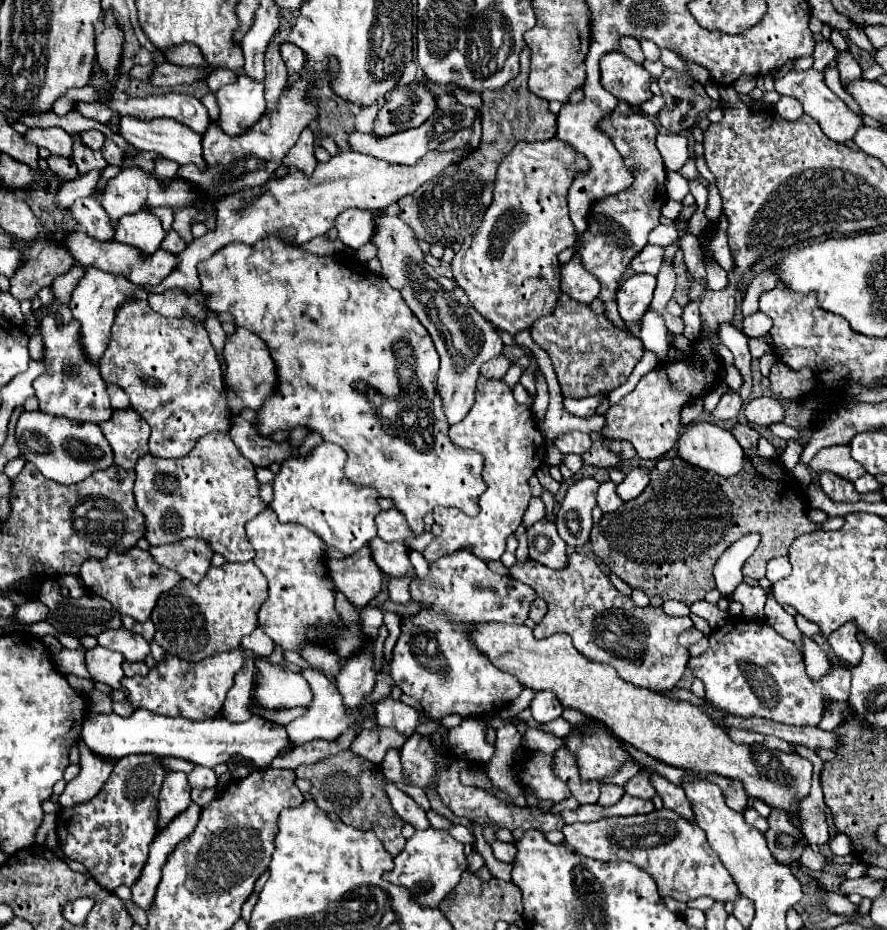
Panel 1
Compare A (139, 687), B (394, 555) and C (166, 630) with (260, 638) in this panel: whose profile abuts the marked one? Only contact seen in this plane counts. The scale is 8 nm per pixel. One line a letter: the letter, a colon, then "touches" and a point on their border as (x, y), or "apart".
A: touches (245, 650)
B: apart
C: touches (247, 634)

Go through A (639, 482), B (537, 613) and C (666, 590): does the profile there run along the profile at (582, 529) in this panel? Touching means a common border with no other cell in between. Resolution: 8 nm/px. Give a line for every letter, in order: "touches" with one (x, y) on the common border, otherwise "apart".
A: apart
B: apart
C: touches (589, 532)

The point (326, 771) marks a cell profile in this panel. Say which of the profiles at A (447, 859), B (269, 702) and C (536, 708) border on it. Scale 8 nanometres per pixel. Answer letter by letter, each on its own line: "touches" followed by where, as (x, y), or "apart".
A: touches (401, 850)
B: apart
C: apart

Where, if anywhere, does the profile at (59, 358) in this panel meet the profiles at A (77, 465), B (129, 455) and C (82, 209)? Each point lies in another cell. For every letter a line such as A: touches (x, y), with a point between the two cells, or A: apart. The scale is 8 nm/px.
A: touches (68, 417)
B: touches (109, 418)
C: apart

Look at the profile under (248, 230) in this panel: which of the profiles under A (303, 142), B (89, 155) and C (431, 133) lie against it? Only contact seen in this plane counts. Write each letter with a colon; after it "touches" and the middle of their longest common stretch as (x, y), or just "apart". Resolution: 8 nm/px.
A: touches (304, 171)
B: apart
C: touches (387, 162)

